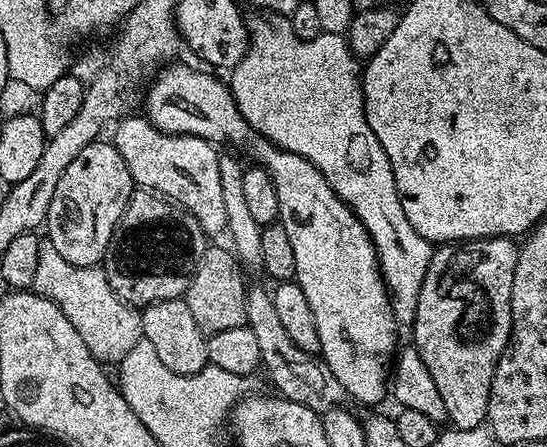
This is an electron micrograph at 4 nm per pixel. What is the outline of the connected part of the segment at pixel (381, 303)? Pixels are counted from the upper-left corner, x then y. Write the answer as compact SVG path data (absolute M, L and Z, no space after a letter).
M172 63L161 68L146 90L142 101L142 109L154 127L163 133L189 133L213 143L225 141L228 145L245 145L255 164L268 172L274 179L274 187L278 190L278 224L286 227L286 235L290 235L290 243L294 246L294 280L302 287L306 300L314 311L314 323L318 327L319 356L334 371L338 383L342 383L345 394L364 405L376 405L390 393L390 362L397 352L396 328L398 322L392 314L392 299L384 276L380 274L380 261L376 257L376 248L360 222L342 198L326 183L322 171L314 163L310 163L302 155L291 153L273 145L271 141L260 136L242 117L236 100L232 98L231 88L219 81L212 71L199 73L188 65Z

